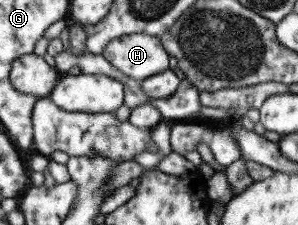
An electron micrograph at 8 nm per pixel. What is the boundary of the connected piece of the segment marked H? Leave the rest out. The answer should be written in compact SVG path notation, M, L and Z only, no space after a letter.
M134 33L110 39L101 55L116 70L136 80L168 69L168 53L158 36Z

